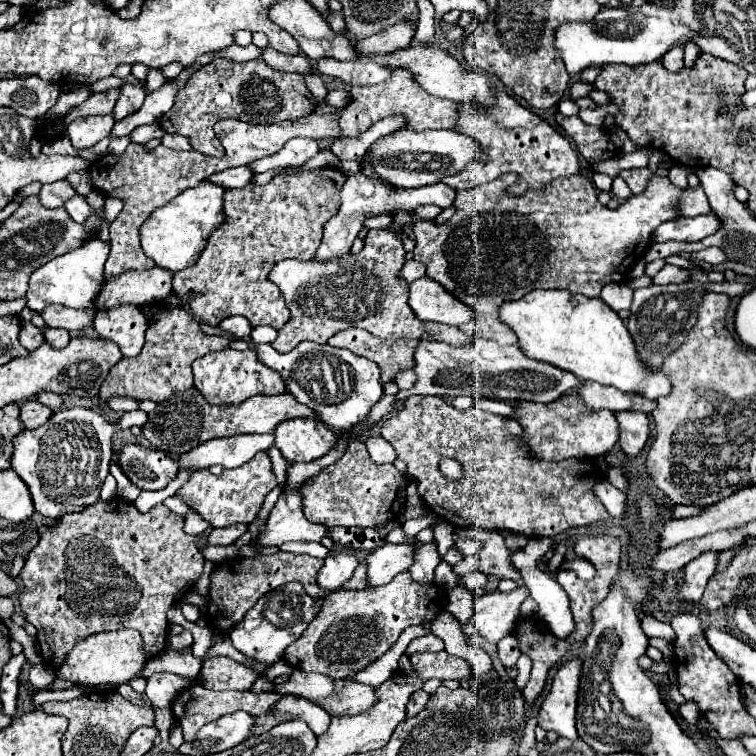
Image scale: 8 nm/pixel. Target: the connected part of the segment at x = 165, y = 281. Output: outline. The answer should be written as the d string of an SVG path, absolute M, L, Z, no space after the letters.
M154 267L146 273L122 273L120 277L104 283L96 295L98 309L116 305L142 305L162 301L172 293L172 271Z

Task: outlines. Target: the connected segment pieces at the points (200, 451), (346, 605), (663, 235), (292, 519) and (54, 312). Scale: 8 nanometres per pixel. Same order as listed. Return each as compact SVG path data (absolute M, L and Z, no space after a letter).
M234 435L222 439L210 439L190 453L180 457L180 469L206 469L210 465L222 465L224 469L242 467L258 451L266 451L274 445L274 435Z
M408 571L398 573L382 587L330 593L324 599L318 617L300 639L288 645L284 657L294 669L300 665L302 671L318 671L334 679L348 679L382 657L408 625L432 621L442 607L438 595L438 587L414 583Z
M714 213L702 215L702 217L678 217L678 219L662 223L654 231L654 241L696 243L696 241L712 235L714 231L718 231L718 227L720 227L720 221L718 221L718 217L714 217Z
M298 489L290 493L282 493L266 521L266 531L258 535L258 539L240 549L240 557L254 559L260 555L258 547L266 545L282 545L286 541L320 541L326 533L322 525L310 523L302 513L302 501Z
M50 305L40 315L44 317L48 327L62 327L66 331L84 331L84 329L92 327L96 313L98 313L96 307L90 307L90 311L86 311L86 309L74 311L72 307Z

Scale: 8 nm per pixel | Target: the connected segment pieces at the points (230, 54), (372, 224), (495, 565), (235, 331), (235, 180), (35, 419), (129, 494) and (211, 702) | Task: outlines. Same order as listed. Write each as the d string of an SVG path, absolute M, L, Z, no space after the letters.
M234 45L234 47L226 49L226 51L220 51L220 53L222 53L220 57L232 59L232 61L250 61L250 59L254 59L254 57L260 57L262 51L264 51L264 49L260 49L260 47L256 47L256 45L248 45L248 47Z
M383 214L370 217L365 220L363 228L367 229L393 229L393 221L390 215Z
M469 526L455 531L457 538L468 537L484 541L484 547L478 551L478 571L484 571L486 575L496 575L500 579L512 579L518 587L522 583L520 571L510 561L510 551L506 545L502 545L502 535L498 531L486 531L482 527Z
M240 315L226 317L226 319L220 323L220 327L222 327L222 329L226 329L226 331L230 331L232 335L236 335L238 339L248 337L248 335L250 335L250 331L252 331L250 321L248 321L248 319L244 319L244 317L240 317Z
M246 165L226 169L226 171L220 171L210 177L210 181L220 183L222 187L246 187L248 183L252 183L252 179L254 179L254 171Z
M30 399L22 405L22 421L24 421L24 427L26 429L36 429L40 427L42 423L46 423L50 419L50 415L54 411L50 411L46 405L38 403L38 399Z
M111 463L109 472L117 481L117 497L134 502L141 490L130 481L117 463Z
M194 683L194 685L190 685L188 689L184 689L182 695L174 701L172 713L174 713L174 717L178 719L180 727L184 729L184 741L194 739L194 735L198 733L198 729L204 727L206 723L210 723L210 721L214 721L214 719L218 719L218 717L222 717L222 715L234 713L234 711L238 711L238 709L248 711L250 715L256 717L256 727L254 727L252 735L260 735L260 733L266 733L266 731L270 731L274 725L278 725L278 723L284 721L284 719L274 717L274 715L268 713L270 707L272 707L272 703L278 701L278 699L280 699L280 693L276 693L276 691L272 691L272 693L258 693L258 695L252 693L252 691L208 691L208 689L204 689L202 685Z

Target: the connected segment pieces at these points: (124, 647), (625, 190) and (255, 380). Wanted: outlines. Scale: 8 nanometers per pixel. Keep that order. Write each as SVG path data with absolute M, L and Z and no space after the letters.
M118 629L114 633L98 633L74 647L70 651L66 663L56 673L68 681L82 683L82 685L124 685L132 677L140 675L148 663L148 655L142 647L142 637L134 629Z
M620 177L614 179L614 183L612 183L612 193L614 193L618 199L622 199L622 201L626 201L628 197L632 197L630 187L628 187L628 185L624 183L624 179L620 179Z
M250 347L246 351L236 349L222 349L208 353L192 363L194 371L194 387L204 395L204 399L212 405L238 405L254 395L284 395L286 383L272 371L270 367L258 363L258 353Z

